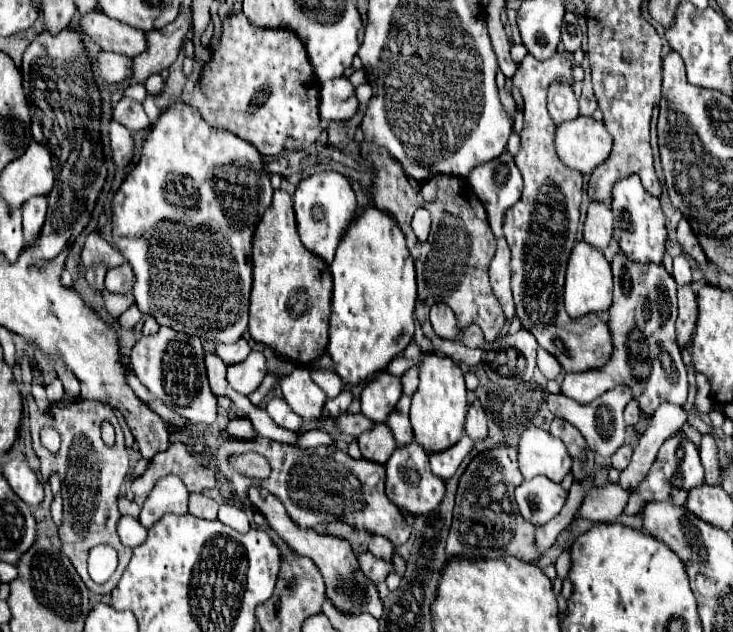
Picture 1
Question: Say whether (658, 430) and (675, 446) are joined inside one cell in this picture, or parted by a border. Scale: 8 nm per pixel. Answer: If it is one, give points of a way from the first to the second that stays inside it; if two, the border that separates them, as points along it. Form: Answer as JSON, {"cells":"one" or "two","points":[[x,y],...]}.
{"cells":"two","points":[[630,493],[647,477],[648,471],[651,469],[663,442],[679,431]]}

